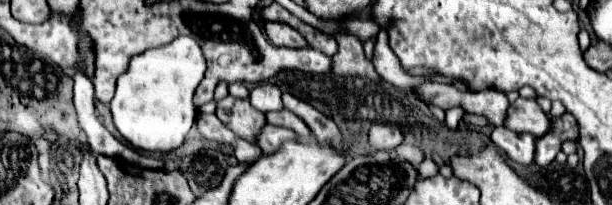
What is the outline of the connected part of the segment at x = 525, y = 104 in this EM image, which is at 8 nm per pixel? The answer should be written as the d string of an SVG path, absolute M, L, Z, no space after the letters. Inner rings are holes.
M519 97L507 109L505 127L511 129L511 131L527 131L535 137L541 137L549 131L549 117L535 103L535 99Z

